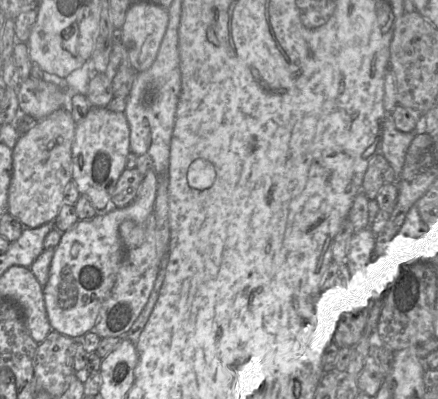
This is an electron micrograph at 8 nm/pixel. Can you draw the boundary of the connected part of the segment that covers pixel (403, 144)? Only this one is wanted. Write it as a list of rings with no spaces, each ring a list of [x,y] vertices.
[[[385,114],[381,155],[396,174],[396,181],[401,179],[407,150],[415,138],[416,132],[404,133],[395,127],[392,114]]]

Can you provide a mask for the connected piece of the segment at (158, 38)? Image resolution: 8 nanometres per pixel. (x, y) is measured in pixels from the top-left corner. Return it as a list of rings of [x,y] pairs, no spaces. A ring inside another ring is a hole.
[[[139,1],[130,6],[121,27],[121,42],[129,55],[131,67],[142,72],[156,59],[169,20],[168,9]]]

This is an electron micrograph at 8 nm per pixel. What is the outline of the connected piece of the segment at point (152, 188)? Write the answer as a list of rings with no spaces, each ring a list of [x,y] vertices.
[[[149,170],[133,203],[98,213],[89,221],[80,220],[72,229],[62,233],[61,240],[54,249],[48,282],[43,286],[44,301],[56,333],[76,342],[81,342],[88,334],[98,335],[98,323],[103,316],[104,303],[112,295],[123,259],[119,226],[127,220],[146,225],[149,217],[154,215],[157,189],[158,175],[154,170]]]

